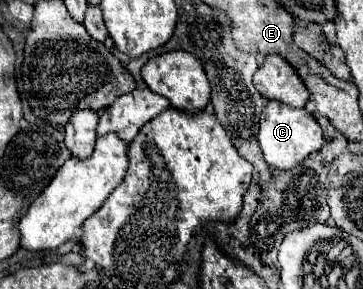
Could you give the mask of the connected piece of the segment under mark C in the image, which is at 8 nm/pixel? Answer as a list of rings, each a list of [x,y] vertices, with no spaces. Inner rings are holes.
[[[270,100],[266,102],[264,112],[260,116],[258,142],[264,152],[264,160],[270,166],[274,166],[276,170],[292,170],[292,166],[304,162],[304,158],[308,158],[312,152],[318,152],[324,146],[324,136],[320,124],[310,112],[306,112],[304,108],[290,108],[286,104]]]

